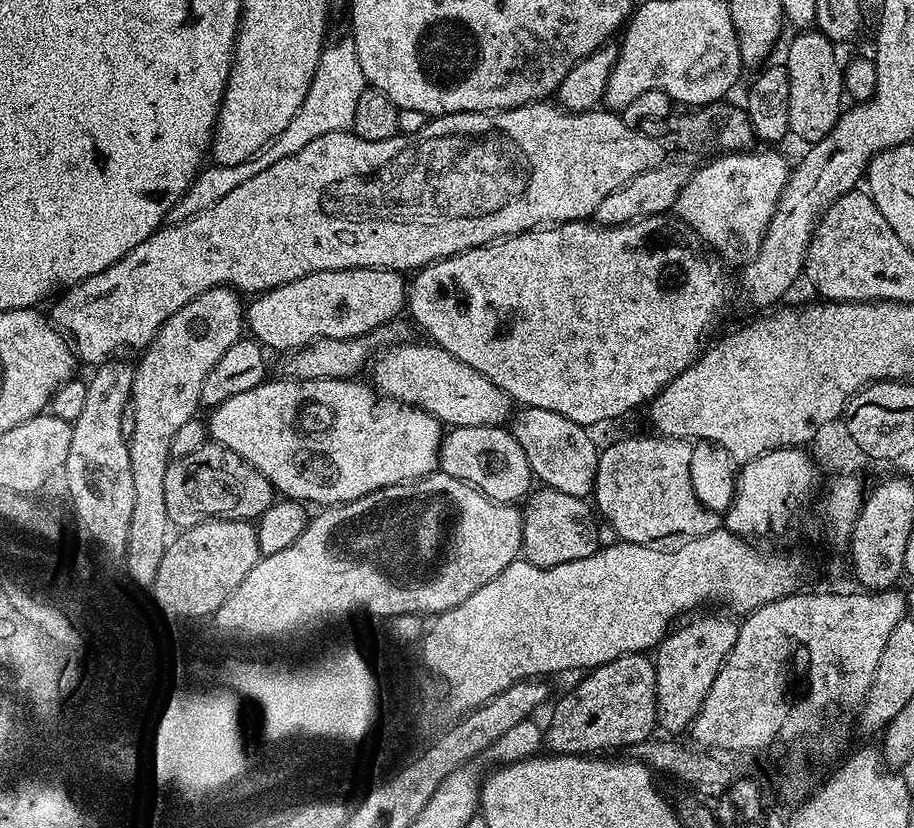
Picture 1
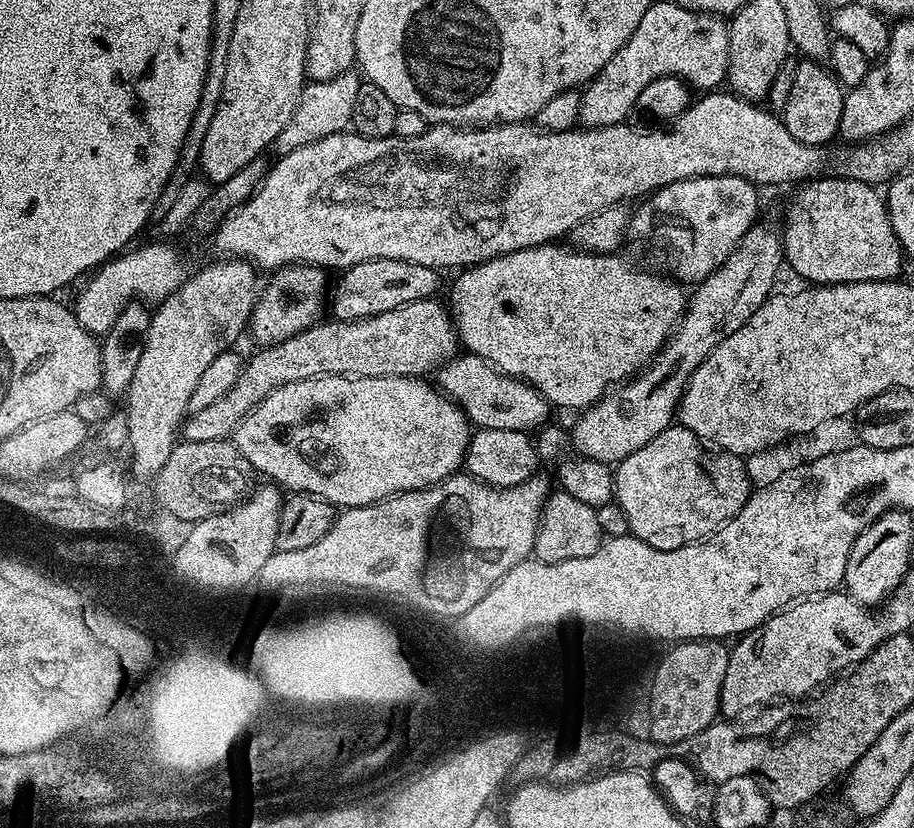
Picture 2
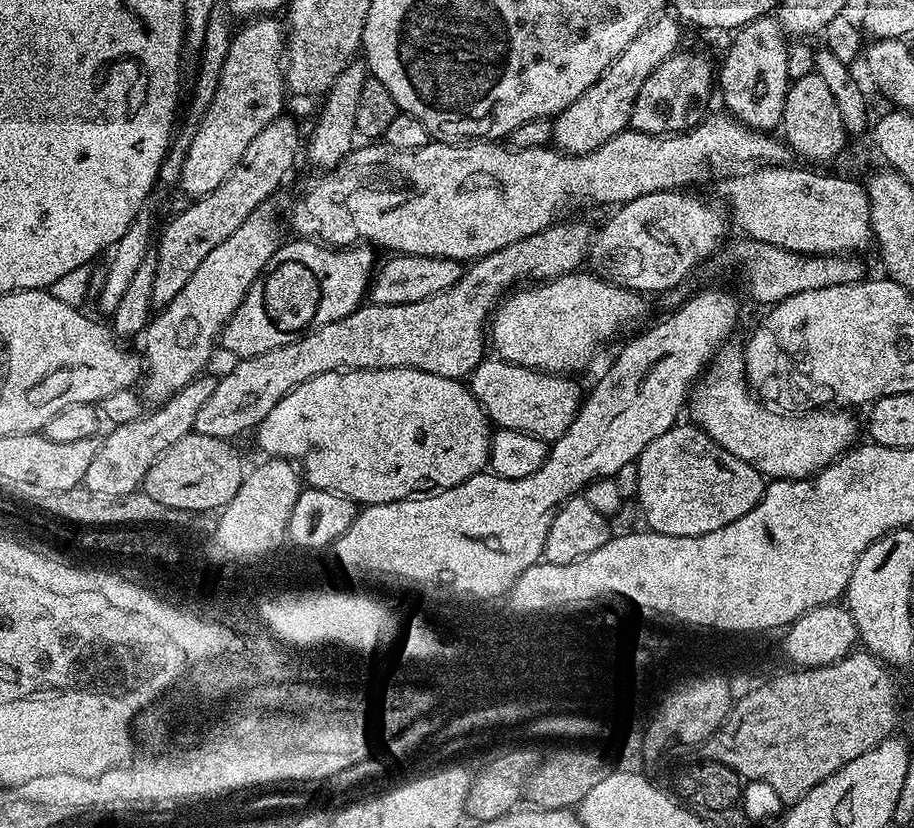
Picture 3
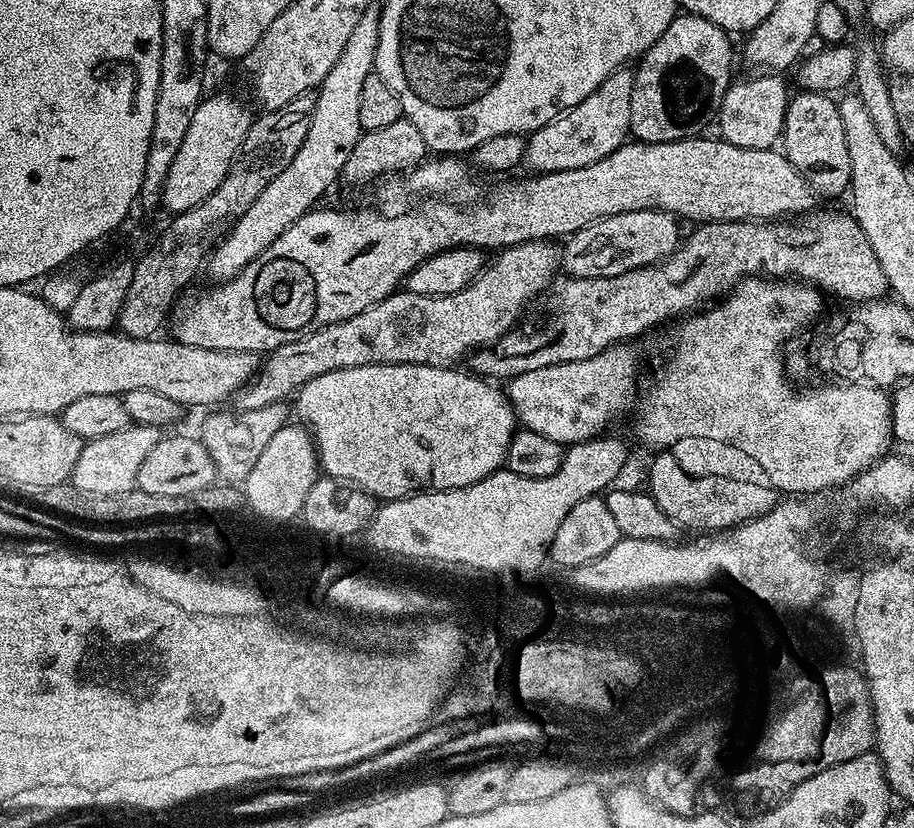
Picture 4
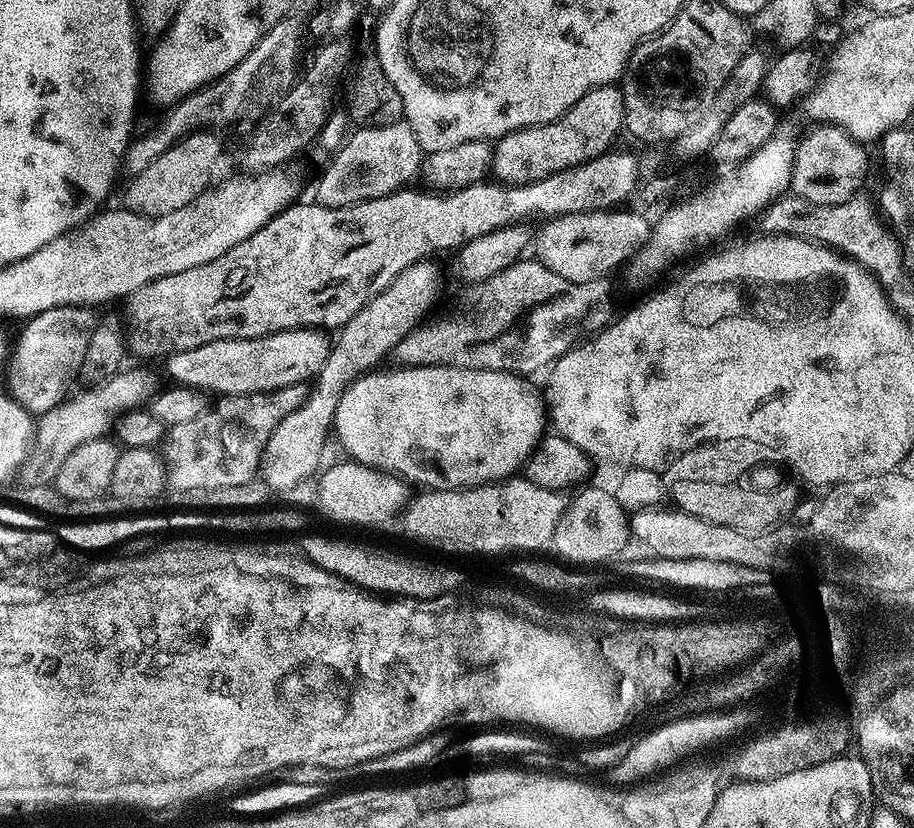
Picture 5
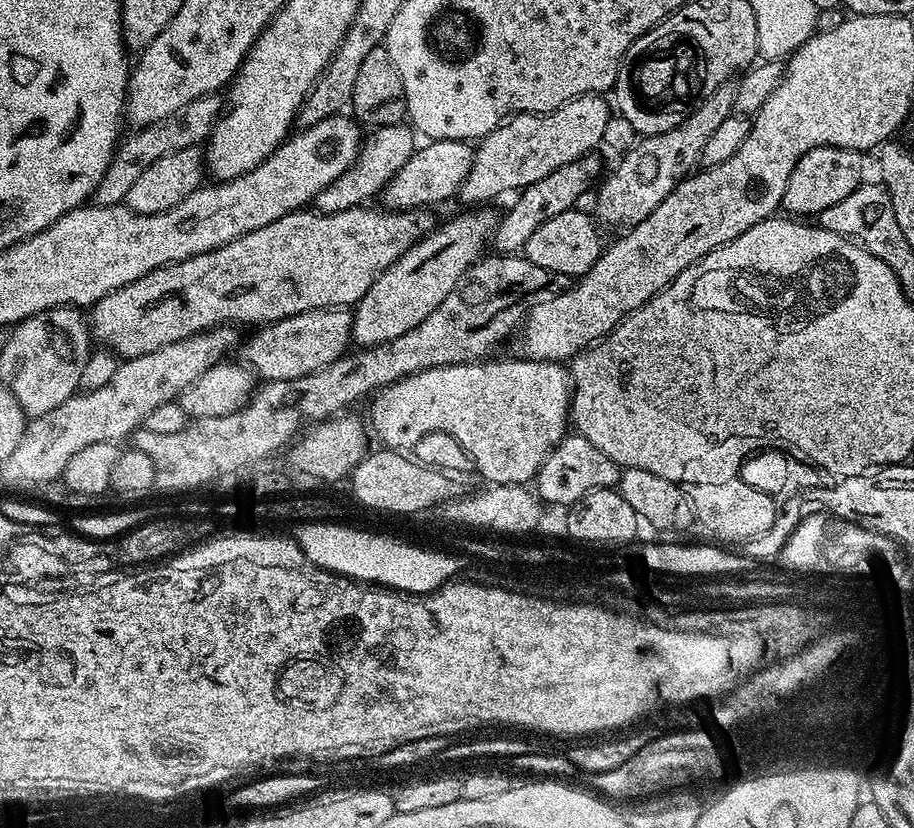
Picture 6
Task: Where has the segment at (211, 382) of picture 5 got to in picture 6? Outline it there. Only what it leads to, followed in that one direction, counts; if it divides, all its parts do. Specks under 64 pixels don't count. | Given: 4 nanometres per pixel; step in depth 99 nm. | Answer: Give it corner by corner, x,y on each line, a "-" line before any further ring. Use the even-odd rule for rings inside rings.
316,308
313,312
299,312
297,316
280,320
249,338
243,363
264,382
296,380
311,372
320,372
339,361
340,355
350,347
352,317
353,313
343,308

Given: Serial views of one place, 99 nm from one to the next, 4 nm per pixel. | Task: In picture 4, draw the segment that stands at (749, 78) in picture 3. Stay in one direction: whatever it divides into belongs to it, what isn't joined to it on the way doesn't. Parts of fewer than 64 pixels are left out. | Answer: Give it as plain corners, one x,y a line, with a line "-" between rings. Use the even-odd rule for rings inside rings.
756,74
753,80
737,79
726,90
718,113
719,135
731,145
746,150
775,149
784,135
784,119
790,91
776,74

